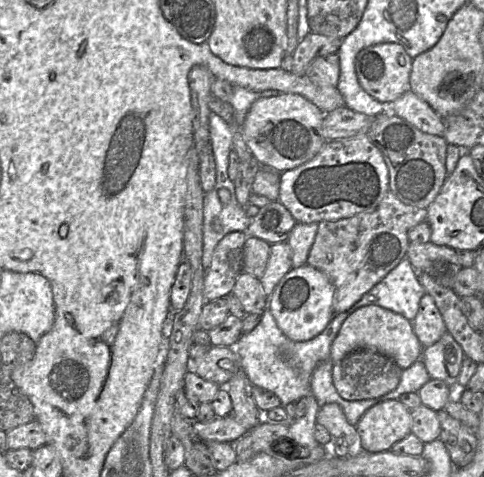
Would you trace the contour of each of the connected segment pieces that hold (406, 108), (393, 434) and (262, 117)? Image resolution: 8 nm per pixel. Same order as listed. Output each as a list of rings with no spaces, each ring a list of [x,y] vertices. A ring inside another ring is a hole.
[[[411,90],[388,105],[388,110],[422,132],[442,137],[444,135],[443,118]]]
[[[398,399],[382,401],[368,409],[355,427],[361,451],[389,451],[411,433],[410,411]]]
[[[281,93],[260,98],[250,107],[241,126],[241,136],[262,168],[282,173],[314,158],[325,144],[320,134],[324,113],[298,94]]]

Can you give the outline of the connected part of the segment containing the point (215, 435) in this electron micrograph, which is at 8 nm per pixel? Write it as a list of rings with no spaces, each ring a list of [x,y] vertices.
[[[233,414],[225,417],[216,417],[208,423],[193,421],[193,428],[199,438],[204,442],[229,442],[235,443],[249,430],[241,425]]]

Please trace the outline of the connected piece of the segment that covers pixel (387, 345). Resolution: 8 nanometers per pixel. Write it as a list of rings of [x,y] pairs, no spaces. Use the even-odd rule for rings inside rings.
[[[370,305],[359,308],[343,322],[332,343],[330,361],[337,363],[349,353],[363,348],[378,351],[393,359],[401,369],[405,370],[421,359],[423,347],[413,330],[413,322],[385,308]]]

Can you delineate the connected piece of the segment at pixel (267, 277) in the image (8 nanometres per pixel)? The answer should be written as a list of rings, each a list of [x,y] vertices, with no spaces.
[[[287,241],[272,244],[266,270],[259,279],[264,294],[269,298],[280,280],[293,268],[292,250]]]

